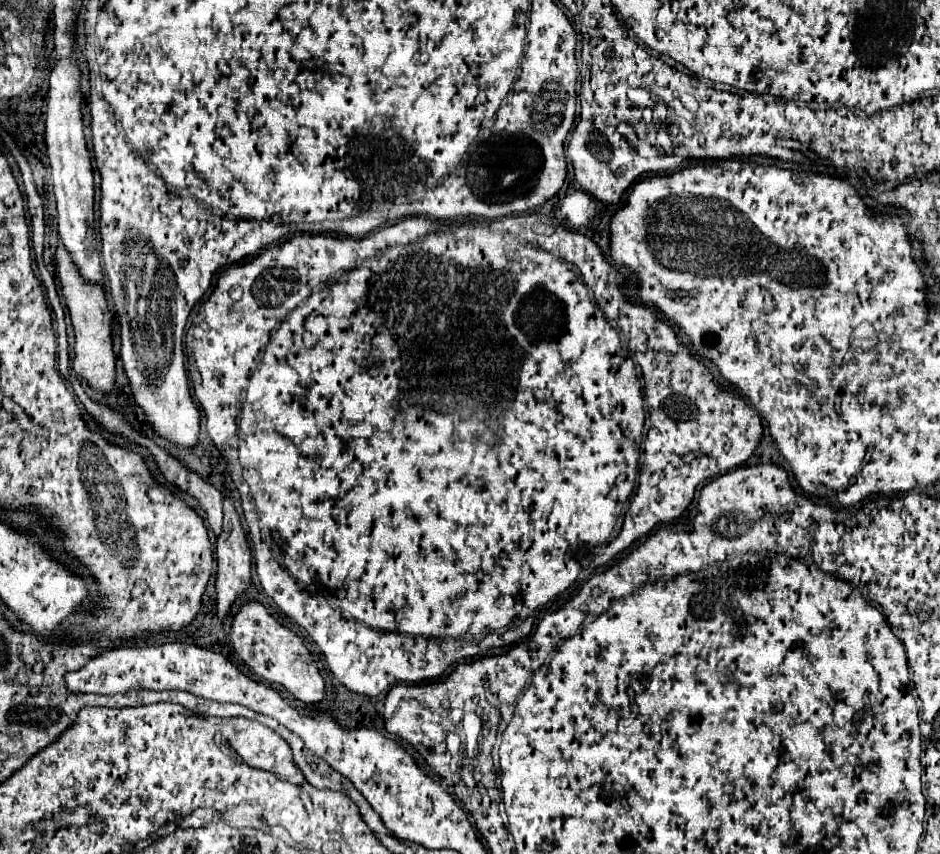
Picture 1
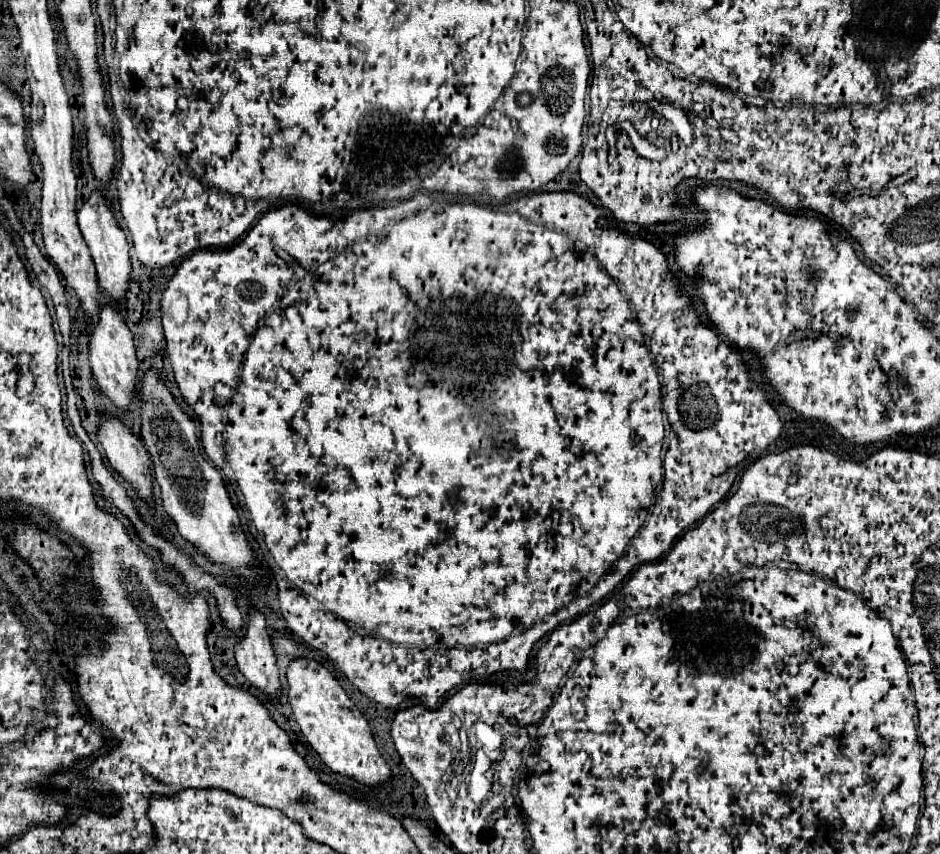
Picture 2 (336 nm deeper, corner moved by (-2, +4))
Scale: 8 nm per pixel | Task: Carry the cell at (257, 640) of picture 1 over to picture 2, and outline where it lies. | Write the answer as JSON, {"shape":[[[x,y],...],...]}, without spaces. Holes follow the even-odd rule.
{"shape":[[[309,658],[291,660],[287,666],[287,700],[307,742],[333,772],[347,774],[357,782],[371,786],[385,784],[389,780],[389,766],[383,762],[375,746],[367,720],[327,668]]]}

